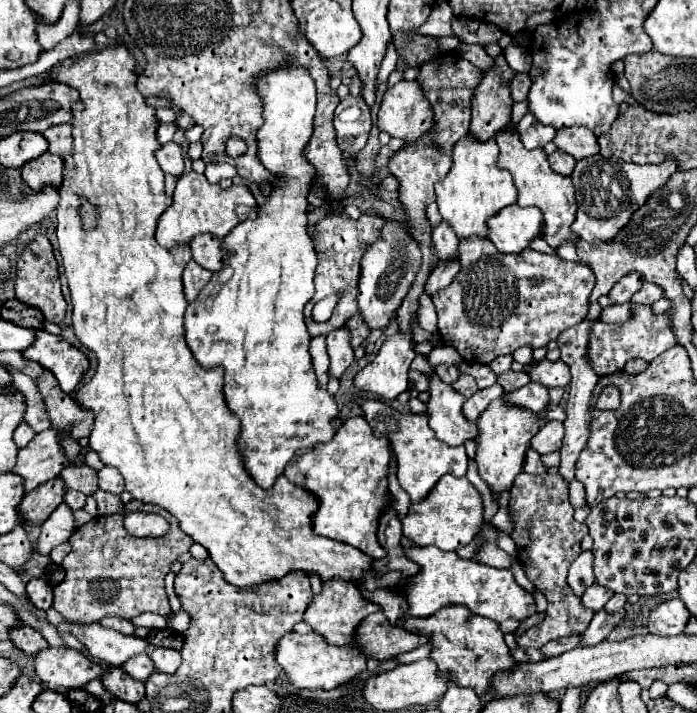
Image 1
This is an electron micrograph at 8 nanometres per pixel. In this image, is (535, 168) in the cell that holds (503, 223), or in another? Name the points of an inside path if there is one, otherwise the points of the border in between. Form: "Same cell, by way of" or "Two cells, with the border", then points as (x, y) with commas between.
Two cells, with the border (517, 203), (518, 206), (536, 207), (542, 211), (545, 226), (545, 235), (543, 235), (543, 238)

